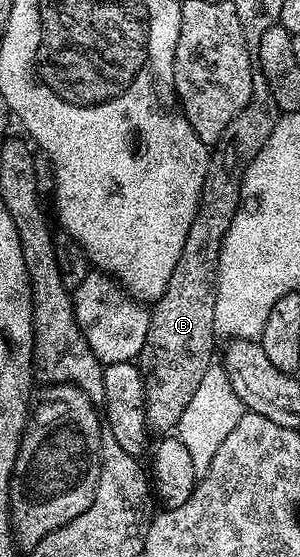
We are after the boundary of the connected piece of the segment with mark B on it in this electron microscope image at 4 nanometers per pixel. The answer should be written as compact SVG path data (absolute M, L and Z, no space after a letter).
M259 68L253 69L250 100L246 108L230 120L230 128L226 128L216 145L211 147L199 211L194 224L190 224L190 232L186 232L186 244L182 256L178 256L178 264L174 264L170 284L166 284L166 292L156 299L151 311L146 345L142 348L138 365L144 373L146 416L153 431L172 432L177 429L182 412L186 412L186 404L190 404L206 368L214 365L212 353L218 343L214 329L214 304L220 241L226 236L239 207L240 185L246 168L254 156L258 156L262 144L266 144L274 124L281 117L282 112L274 104L274 96L270 96L270 84L266 84L264 73Z

